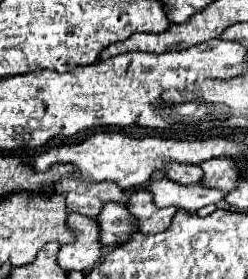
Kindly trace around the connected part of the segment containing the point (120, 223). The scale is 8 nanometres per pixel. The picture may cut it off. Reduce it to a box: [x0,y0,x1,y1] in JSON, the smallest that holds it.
[98,204,136,248]

